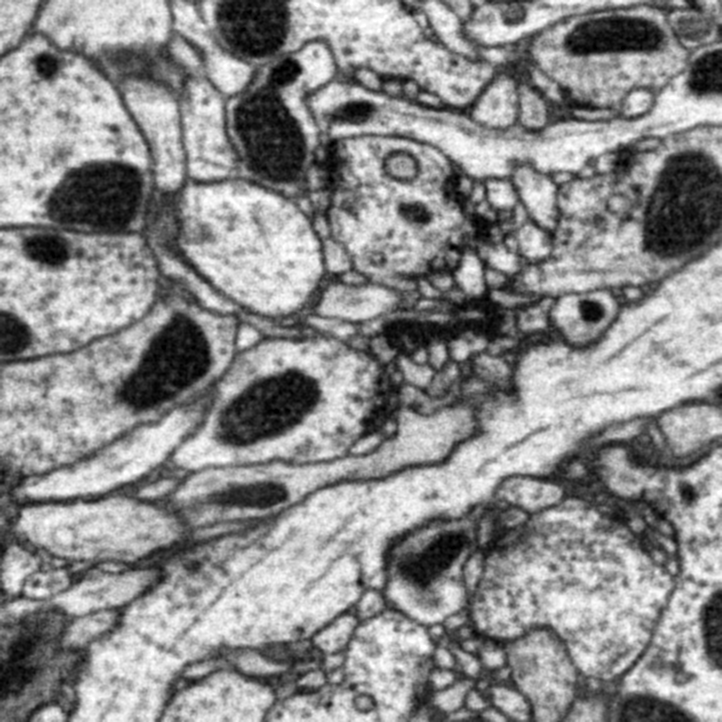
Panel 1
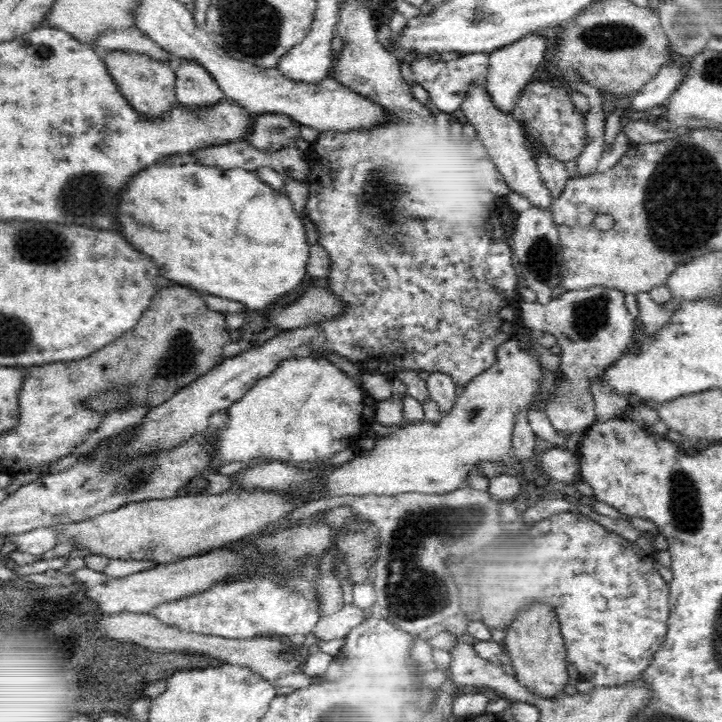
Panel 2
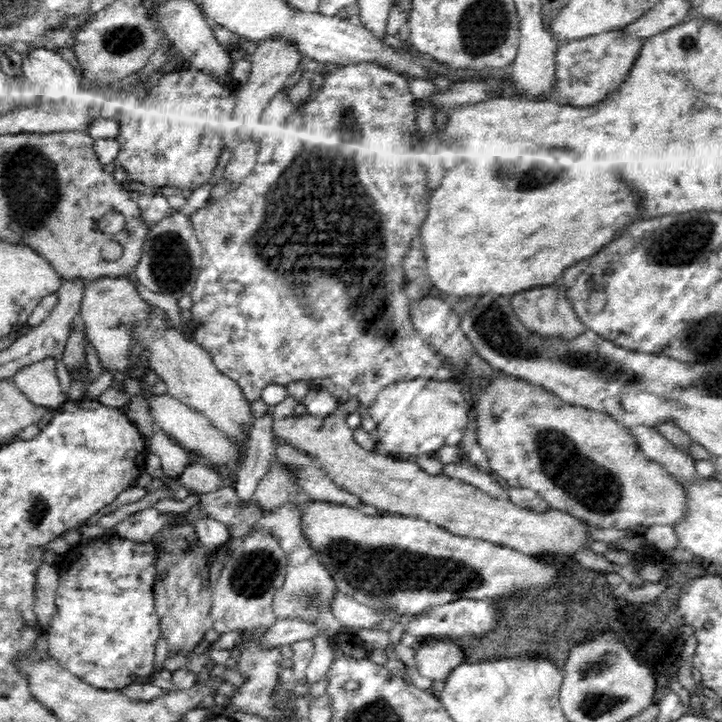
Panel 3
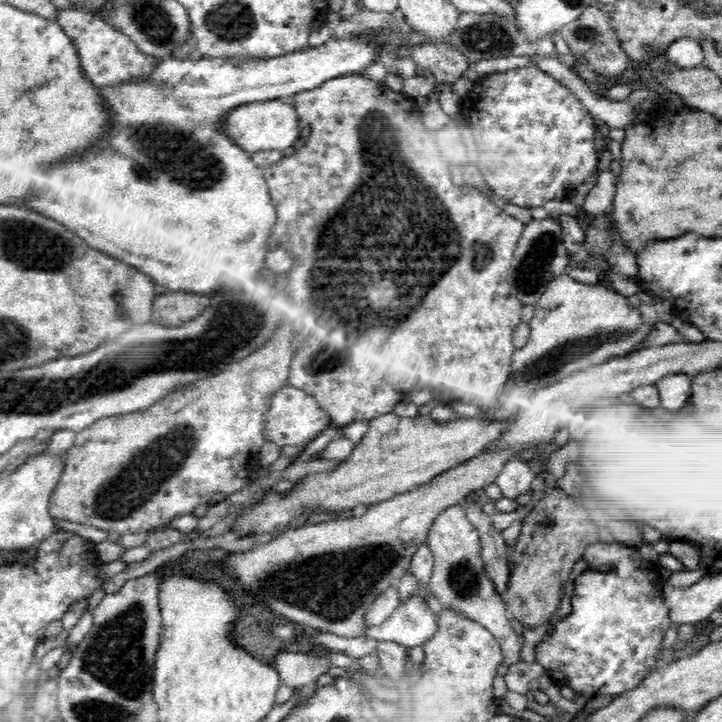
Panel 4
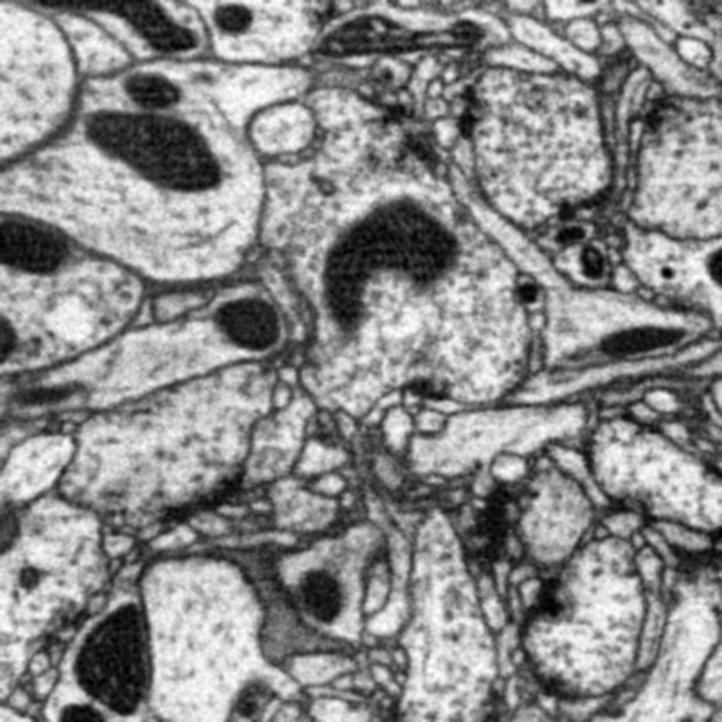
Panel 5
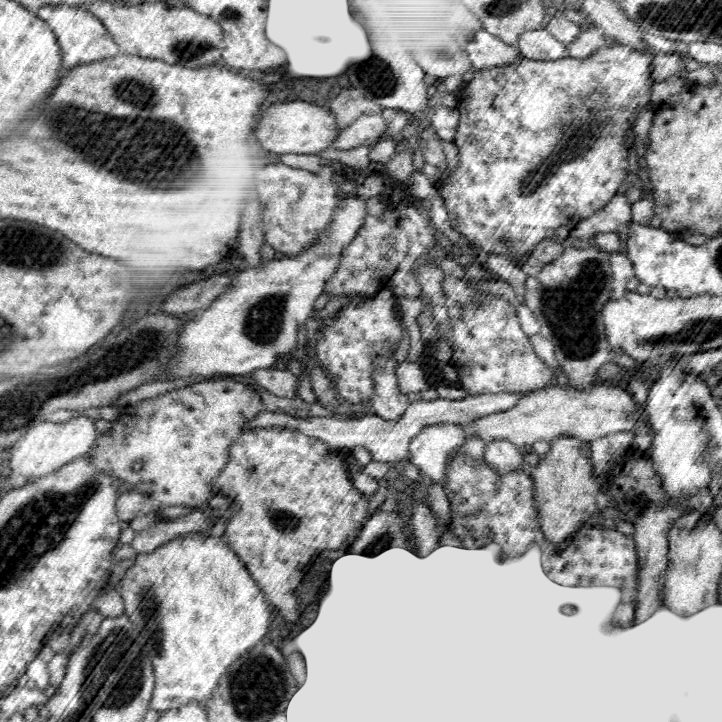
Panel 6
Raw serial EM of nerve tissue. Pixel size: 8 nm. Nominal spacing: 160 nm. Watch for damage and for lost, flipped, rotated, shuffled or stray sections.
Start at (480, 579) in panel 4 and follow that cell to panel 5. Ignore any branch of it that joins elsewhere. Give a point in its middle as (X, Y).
(512, 638)

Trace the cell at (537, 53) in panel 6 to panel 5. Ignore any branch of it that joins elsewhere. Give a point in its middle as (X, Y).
(537, 35)

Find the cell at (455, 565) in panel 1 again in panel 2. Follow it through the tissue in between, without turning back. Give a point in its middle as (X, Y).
(418, 531)

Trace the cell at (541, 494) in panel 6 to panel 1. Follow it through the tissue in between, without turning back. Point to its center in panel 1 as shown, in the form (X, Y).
(540, 663)

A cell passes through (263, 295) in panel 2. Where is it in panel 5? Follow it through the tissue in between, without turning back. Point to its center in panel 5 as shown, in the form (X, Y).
(159, 173)

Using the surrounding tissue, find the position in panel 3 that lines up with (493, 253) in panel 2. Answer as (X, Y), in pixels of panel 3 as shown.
(221, 252)

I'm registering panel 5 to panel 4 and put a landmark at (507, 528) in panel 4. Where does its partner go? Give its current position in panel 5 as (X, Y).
(501, 525)

